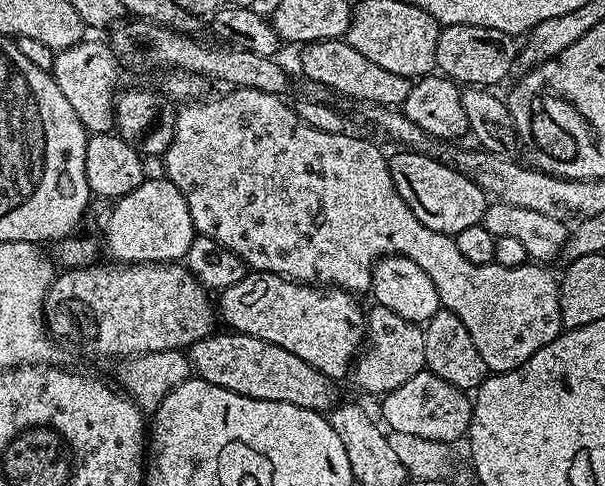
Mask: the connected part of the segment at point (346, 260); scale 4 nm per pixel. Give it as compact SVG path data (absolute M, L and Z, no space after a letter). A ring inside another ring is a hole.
M232 87L227 90L224 96L215 96L212 100L204 99L202 102L187 102L178 109L177 115L175 117L175 133L173 134L173 142L169 146L169 150L162 157L161 163L167 167L167 172L165 172L166 179L173 182L173 186L177 186L177 190L181 190L181 194L185 198L185 202L189 206L189 214L193 218L193 226L195 227L196 233L200 236L208 236L213 238L213 242L221 242L221 246L225 246L233 254L237 254L237 258L241 258L243 263L247 265L248 269L257 272L272 272L278 276L284 277L288 280L293 280L301 284L310 284L312 286L330 286L333 288L342 288L343 291L352 294L360 294L359 292L364 292L364 294L370 293L371 290L371 269L376 260L381 256L404 256L409 258L413 262L417 262L417 266L421 266L421 270L425 270L425 274L429 274L429 279L433 281L433 286L437 286L437 294L439 295L440 305L446 311L457 314L457 318L461 318L461 322L465 322L465 330L469 330L469 338L473 338L473 346L477 346L477 354L485 362L488 373L494 374L497 372L508 372L513 370L517 366L521 366L525 362L529 362L529 358L533 358L533 354L537 354L537 350L541 350L541 346L549 346L549 342L553 342L553 338L557 338L559 333L564 331L563 319L561 318L561 302L559 301L559 280L550 272L550 267L544 266L539 262L528 262L522 264L521 266L501 266L500 264L474 264L469 262L469 258L464 258L461 254L461 250L457 250L457 242L454 236L446 236L441 234L437 230L429 230L429 226L421 226L421 222L417 222L417 214L413 214L413 210L409 210L409 206L405 206L405 198L401 198L401 194L397 194L397 190L393 186L393 178L389 174L389 166L387 165L388 157L386 155L382 156L379 153L379 148L375 144L370 144L367 140L362 140L359 136L351 136L347 132L342 132L341 134L325 134L325 130L313 130L313 126L304 124L300 121L298 114L295 113L294 107L289 103L286 104L287 100L282 96L274 96L273 94L263 93L261 90L247 89L247 88L236 88Z

